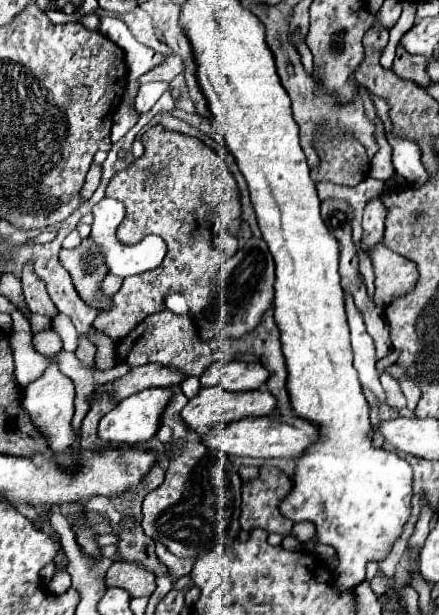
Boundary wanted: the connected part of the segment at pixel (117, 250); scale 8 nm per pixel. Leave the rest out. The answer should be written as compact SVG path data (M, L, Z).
M103 197L97 205L93 205L93 223L91 223L91 241L99 247L101 255L105 257L105 265L109 267L109 273L117 275L117 277L129 277L129 275L137 275L137 273L145 273L151 267L157 267L163 257L165 257L165 243L163 239L156 235L146 236L137 245L125 245L117 239L117 227L123 221L126 210L121 201L115 201L111 197Z

